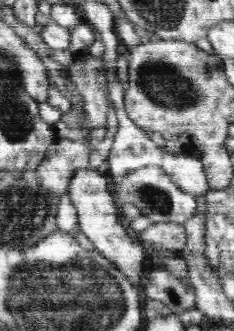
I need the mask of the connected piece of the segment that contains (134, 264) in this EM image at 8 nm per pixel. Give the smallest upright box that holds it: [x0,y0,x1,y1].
[67,169,144,285]

